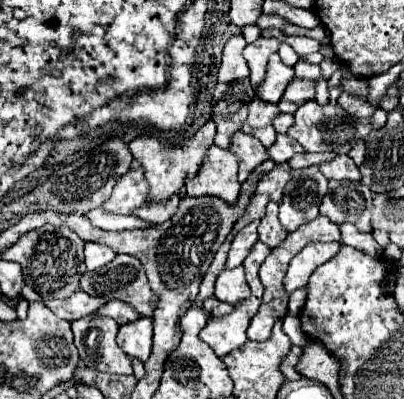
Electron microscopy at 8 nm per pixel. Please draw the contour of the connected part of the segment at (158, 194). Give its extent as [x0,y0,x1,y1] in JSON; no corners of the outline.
[128,120,216,204]

